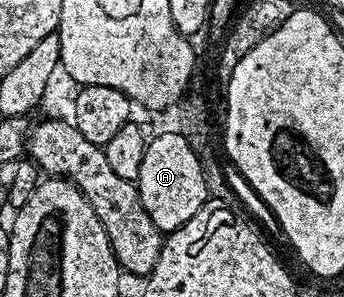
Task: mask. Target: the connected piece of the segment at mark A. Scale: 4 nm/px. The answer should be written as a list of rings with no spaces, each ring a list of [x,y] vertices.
[[[180,131],[148,138],[135,184],[143,203],[143,211],[151,215],[151,223],[155,223],[155,227],[159,227],[163,235],[174,233],[176,229],[183,227],[187,219],[191,219],[207,204],[209,197],[198,150],[187,143]]]

